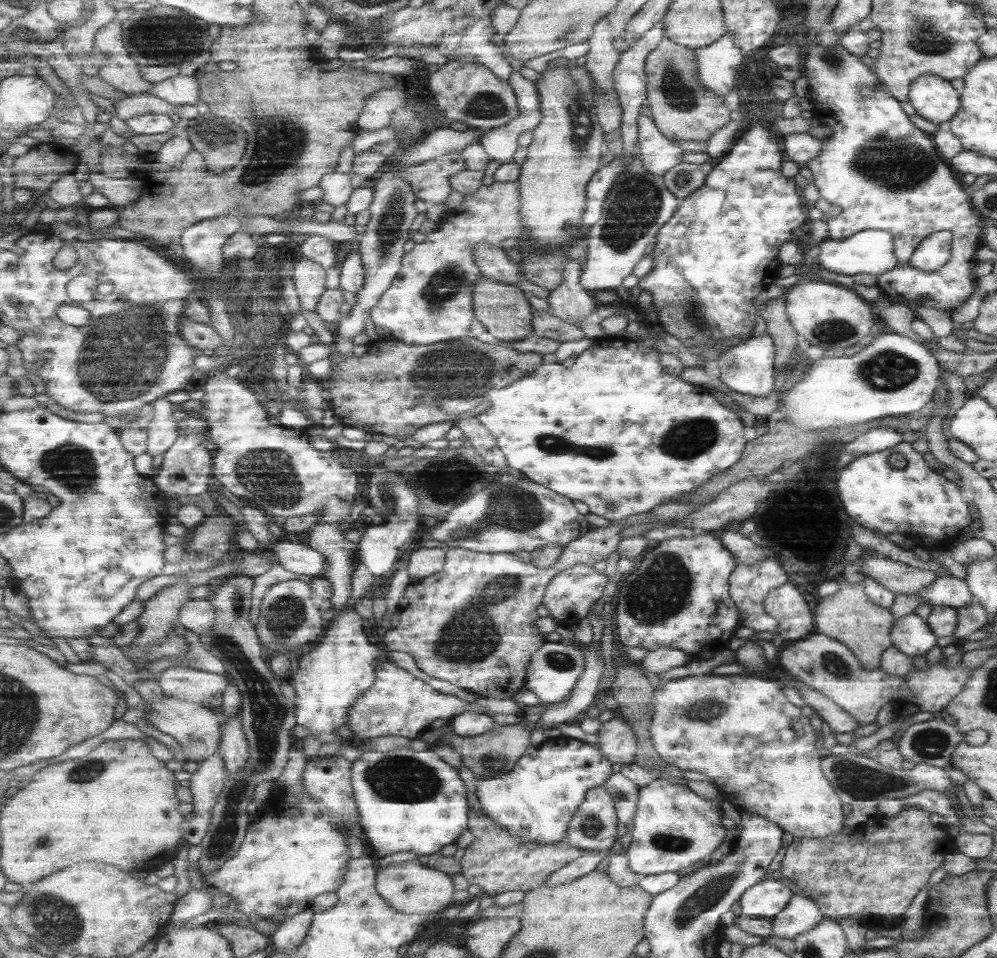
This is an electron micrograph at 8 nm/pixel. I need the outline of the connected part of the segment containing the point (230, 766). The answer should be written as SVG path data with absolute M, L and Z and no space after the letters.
M232 716L222 722L223 736L219 753L226 760L226 769L230 774L237 774L246 767L250 759L251 745L246 737L242 720Z

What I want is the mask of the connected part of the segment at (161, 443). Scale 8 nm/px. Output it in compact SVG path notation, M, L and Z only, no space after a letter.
M163 398L153 403L153 407L154 414L147 428L149 432L147 458L165 455L180 438L178 422L173 416L175 414L173 404L167 398Z

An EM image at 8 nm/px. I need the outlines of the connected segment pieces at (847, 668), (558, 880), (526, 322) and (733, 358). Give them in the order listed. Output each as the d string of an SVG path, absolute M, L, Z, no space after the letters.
M814 632L779 653L780 664L785 672L795 680L815 687L847 712L858 726L875 721L877 711L885 704L891 706L894 720L907 720L918 712L937 715L964 688L973 671L960 660L954 666L947 666L945 658L942 658L936 663L926 662L922 669L912 666L905 676L889 676L880 667L864 669L846 645L819 632Z
M585 851L583 856L570 862L567 867L561 868L558 872L551 874L545 886L555 888L555 886L559 886L559 884L575 882L575 880L583 878L586 874L597 870L597 866L601 864L601 860L606 856L608 856L607 851Z
M481 277L475 283L473 296L476 319L485 326L495 341L521 340L534 332L535 310L529 304L527 293L521 288Z
M766 331L730 348L717 361L722 383L731 391L752 397L767 397L775 388L776 344Z

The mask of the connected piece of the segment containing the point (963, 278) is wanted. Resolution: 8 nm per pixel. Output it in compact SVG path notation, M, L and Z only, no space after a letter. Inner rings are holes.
M806 35L803 36L803 41L807 47L803 72L816 102L810 114L816 116L822 126L831 130L831 134L821 140L819 154L805 166L812 171L813 182L821 200L841 208L836 216L823 216L821 219L826 224L827 237L839 240L859 231L890 232L895 266L876 276L875 284L879 292L887 294L891 303L911 300L919 304L922 298L927 298L933 300L939 310L951 313L953 308L964 304L974 291L977 281L972 268L976 266L974 254L979 247L981 216L972 208L967 189L953 178L950 165L936 152L931 135L911 123L899 101L889 96L878 76L875 76L870 68L861 64L857 57L845 52L838 44L825 48L819 41L814 41ZM862 88L866 88L866 95L860 93ZM941 230L951 233L949 258L943 266L932 271L911 268L908 260L913 250L921 240Z

